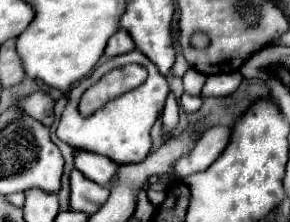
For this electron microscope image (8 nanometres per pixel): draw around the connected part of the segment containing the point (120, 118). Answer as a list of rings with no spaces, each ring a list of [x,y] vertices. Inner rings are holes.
[[[134,49],[130,53],[124,53],[124,55],[118,55],[118,57],[112,57],[112,59],[104,61],[102,65],[98,65],[88,79],[82,79],[80,83],[76,83],[70,89],[70,93],[68,93],[68,105],[66,105],[66,109],[64,109],[62,117],[60,117],[56,135],[64,143],[68,143],[70,147],[92,151],[92,153],[98,153],[98,155],[106,155],[108,159],[112,159],[118,165],[140,163],[140,161],[146,159],[146,155],[148,155],[148,151],[152,147],[150,129],[156,123],[156,119],[158,119],[158,115],[160,115],[162,107],[164,107],[164,101],[166,101],[168,93],[170,93],[170,87],[168,87],[166,77],[160,75],[160,71],[156,71],[156,65],[144,53],[140,53],[138,49]],[[126,63],[140,63],[140,65],[144,65],[148,69],[148,79],[140,87],[136,87],[136,89],[132,89],[132,91],[128,91],[128,93],[124,93],[124,95],[108,101],[104,105],[104,109],[98,109],[94,115],[82,117],[78,113],[80,95],[90,85],[94,85],[104,73],[108,73],[114,67],[126,65]]]

